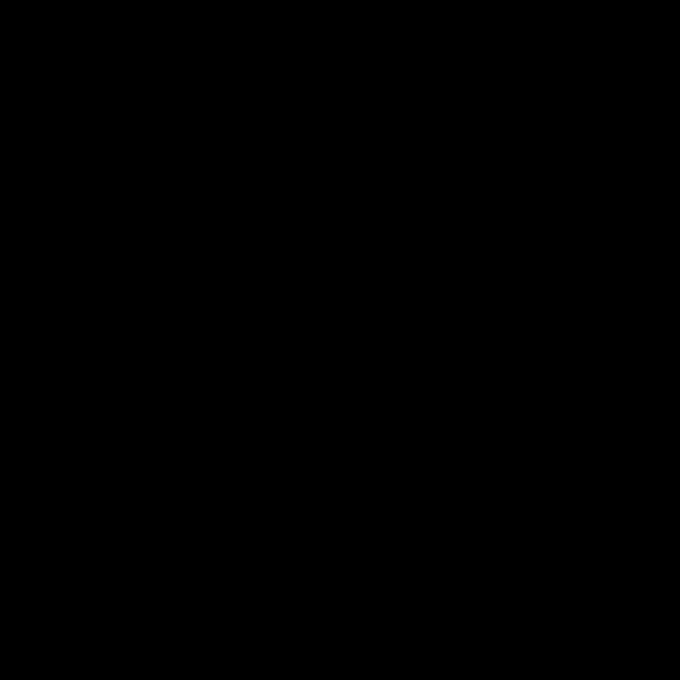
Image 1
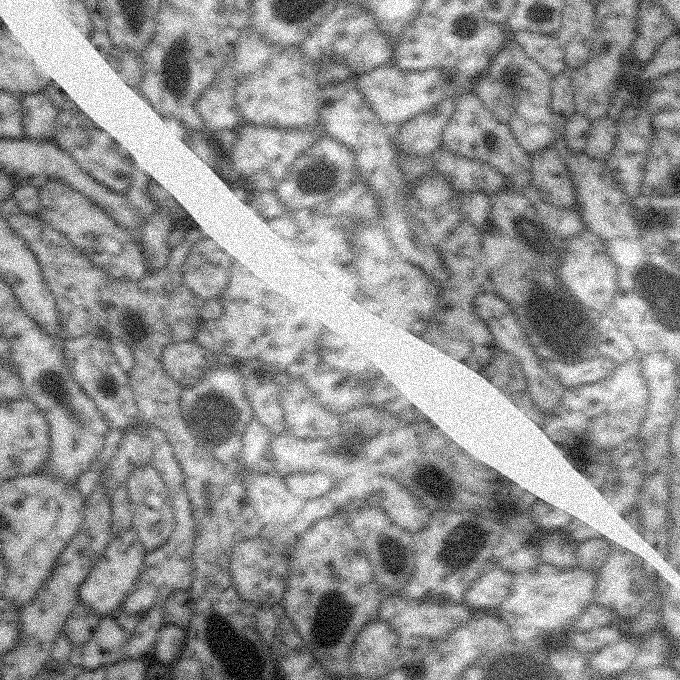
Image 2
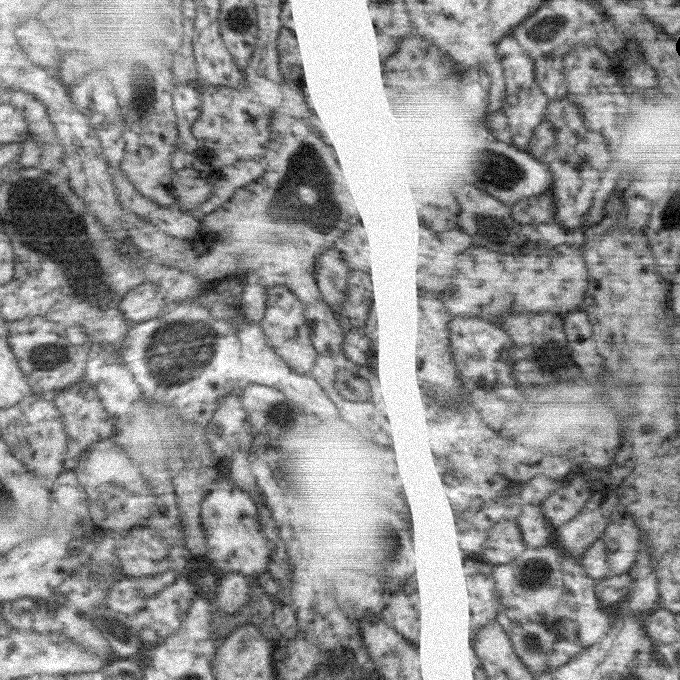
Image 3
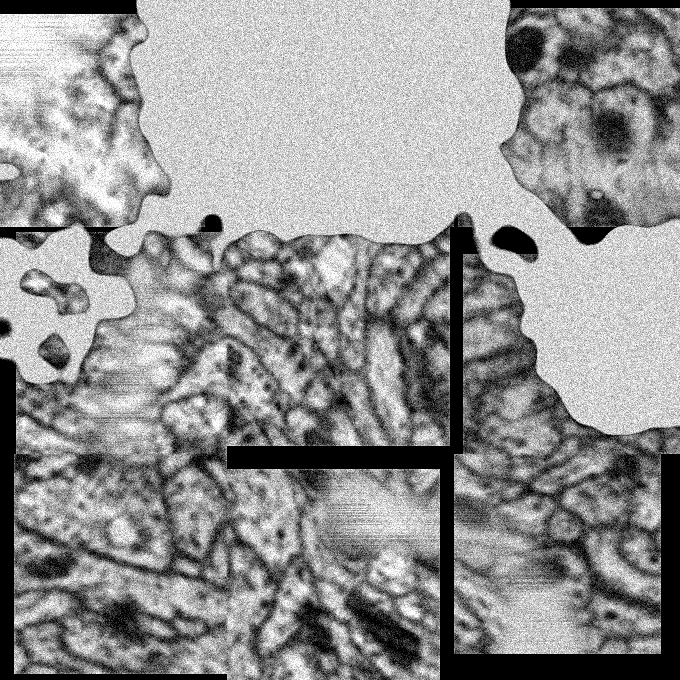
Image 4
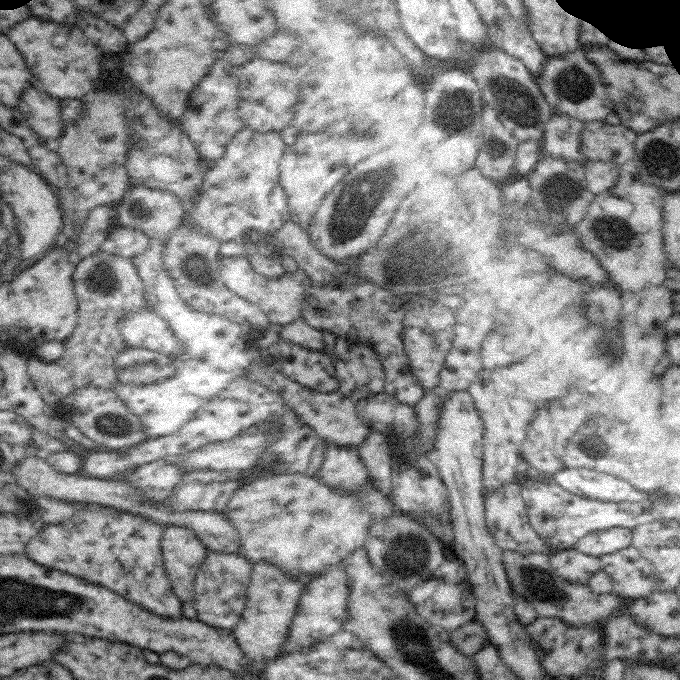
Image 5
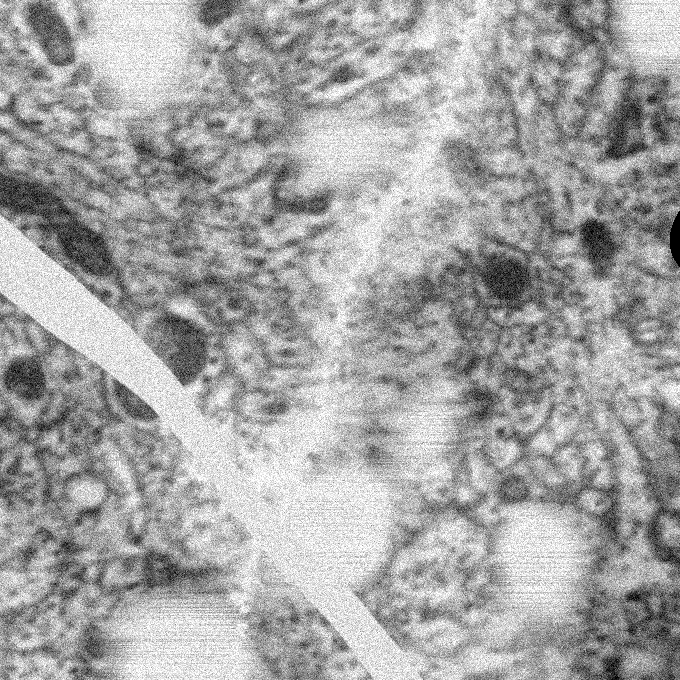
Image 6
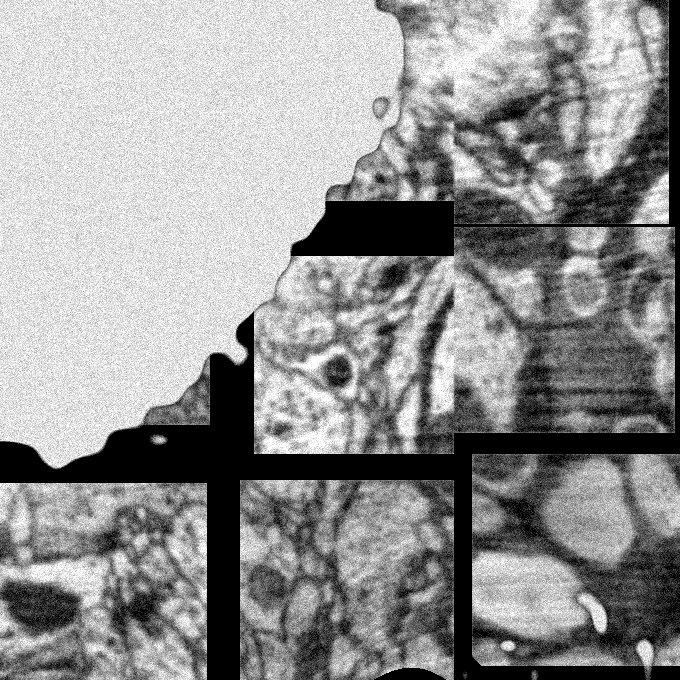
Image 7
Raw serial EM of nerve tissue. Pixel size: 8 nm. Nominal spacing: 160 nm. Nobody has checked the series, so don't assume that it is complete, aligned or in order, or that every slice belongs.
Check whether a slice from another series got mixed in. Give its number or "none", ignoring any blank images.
7

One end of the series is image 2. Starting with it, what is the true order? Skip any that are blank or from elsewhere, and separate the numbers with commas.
2, 6, 3, 4, 5

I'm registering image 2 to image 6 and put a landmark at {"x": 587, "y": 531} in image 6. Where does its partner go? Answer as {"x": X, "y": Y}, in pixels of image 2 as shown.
{"x": 590, "y": 634}

